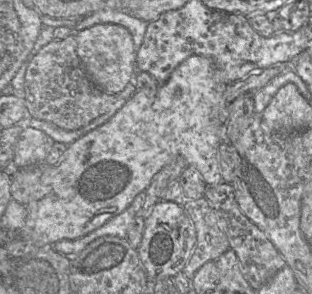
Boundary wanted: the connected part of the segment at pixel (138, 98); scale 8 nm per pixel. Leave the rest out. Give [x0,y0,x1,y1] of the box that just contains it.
[22,55,226,247]

